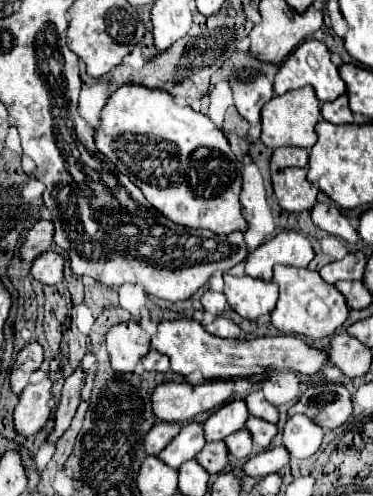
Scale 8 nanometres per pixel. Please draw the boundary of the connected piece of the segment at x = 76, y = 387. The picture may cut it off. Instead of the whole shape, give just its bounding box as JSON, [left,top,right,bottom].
[48,367,86,443]

